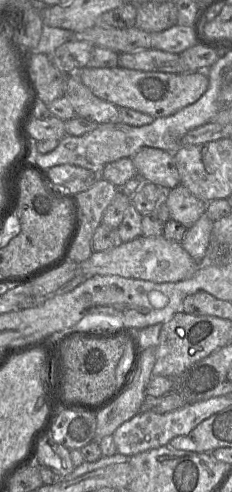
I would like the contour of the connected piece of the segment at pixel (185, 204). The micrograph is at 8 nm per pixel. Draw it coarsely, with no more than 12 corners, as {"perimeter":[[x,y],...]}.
{"perimeter":[[180,184],[167,191],[170,219],[191,228],[204,201]]}

